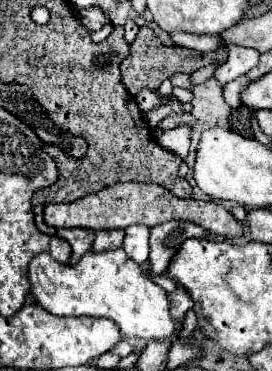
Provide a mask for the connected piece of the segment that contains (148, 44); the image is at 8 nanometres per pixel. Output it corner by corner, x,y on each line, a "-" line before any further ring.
142,26
138,32
138,38
130,44
130,56
120,64
120,72
122,72
122,82
124,82
126,90
132,96
136,96
140,90
156,92
158,86
162,84
162,80
166,80
174,74
180,74
180,72
192,74
210,62
224,62
226,58
228,58
226,48
220,48
214,52
198,52
198,50
190,50
190,48
182,48
182,46
164,46
152,28

